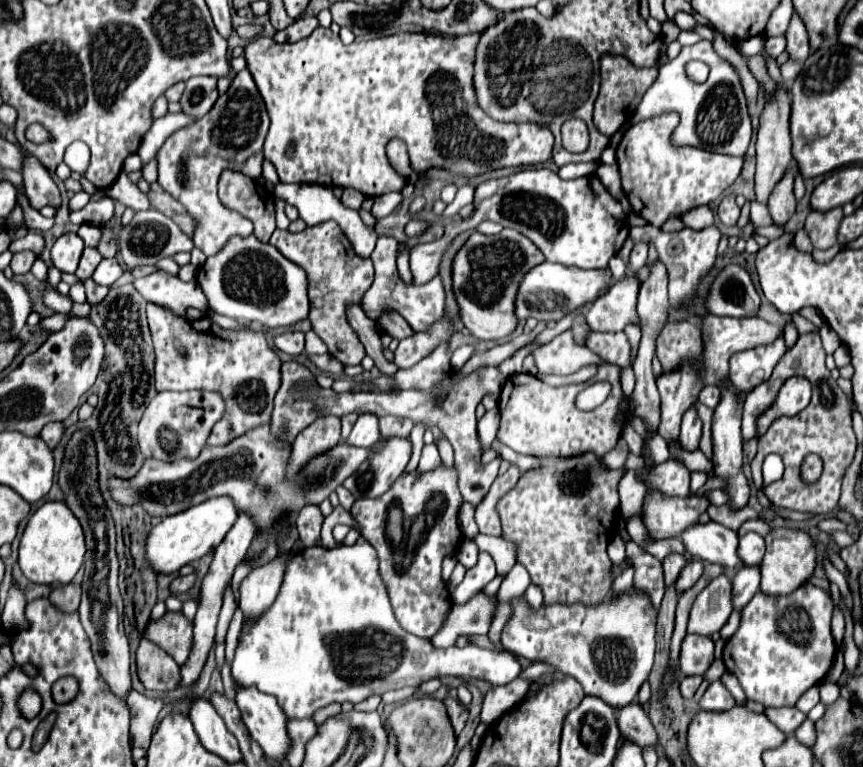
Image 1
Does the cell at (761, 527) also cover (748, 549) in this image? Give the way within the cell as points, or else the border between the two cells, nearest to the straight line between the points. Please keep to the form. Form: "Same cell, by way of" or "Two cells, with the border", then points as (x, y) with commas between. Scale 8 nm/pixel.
Two cells, with the border (739, 537), (745, 536), (747, 535), (747, 533), (750, 532), (755, 532), (764, 538)

